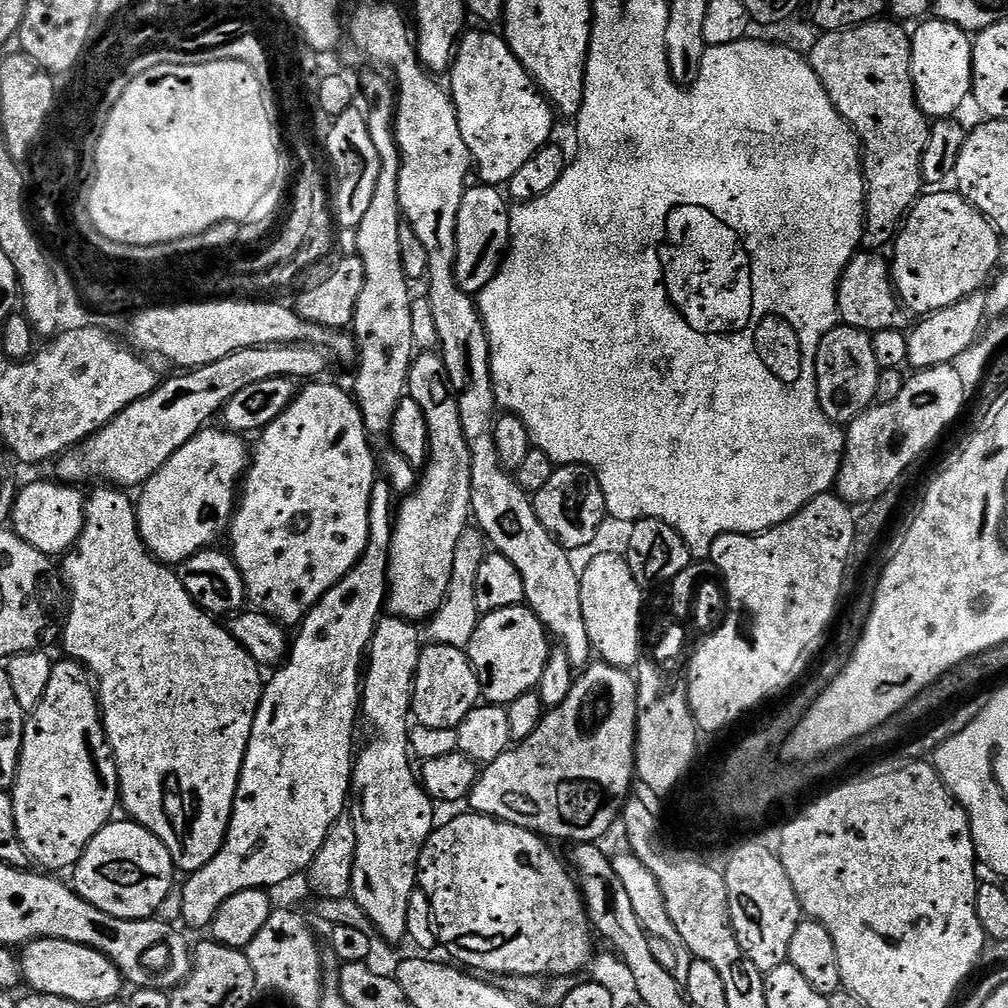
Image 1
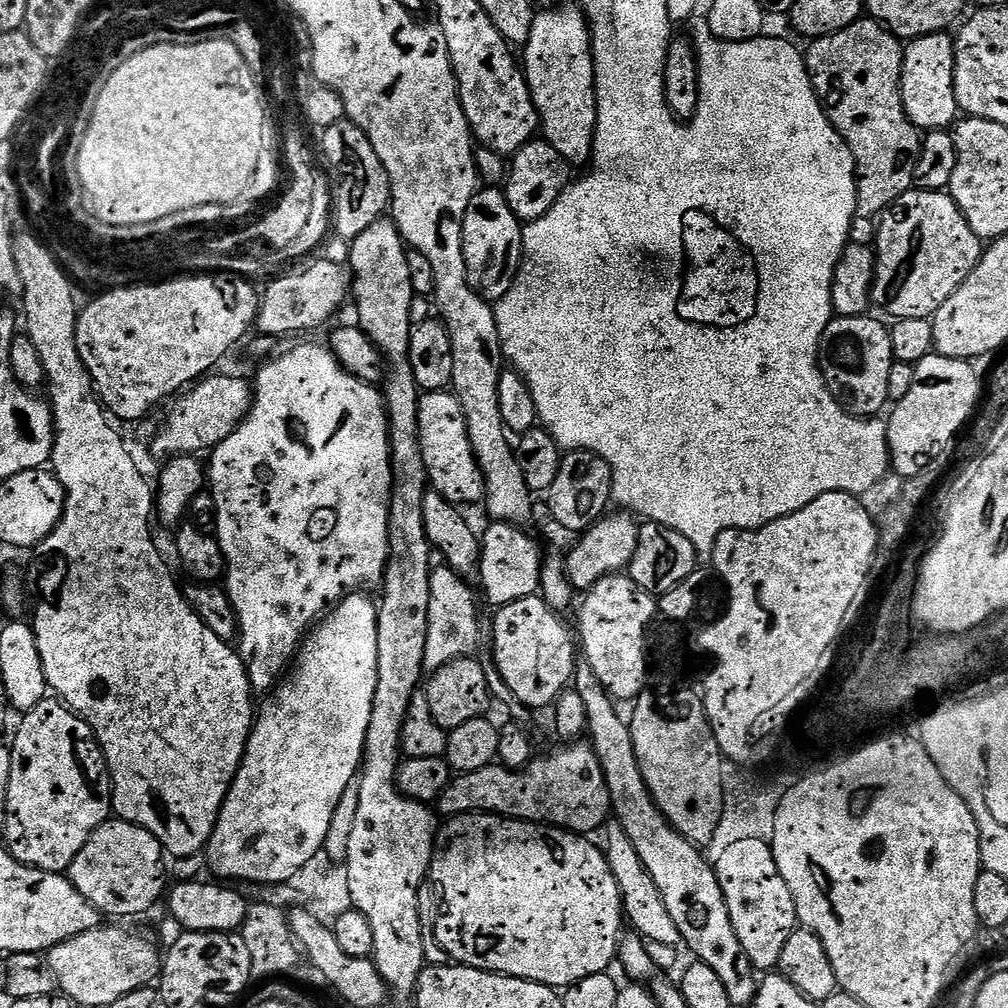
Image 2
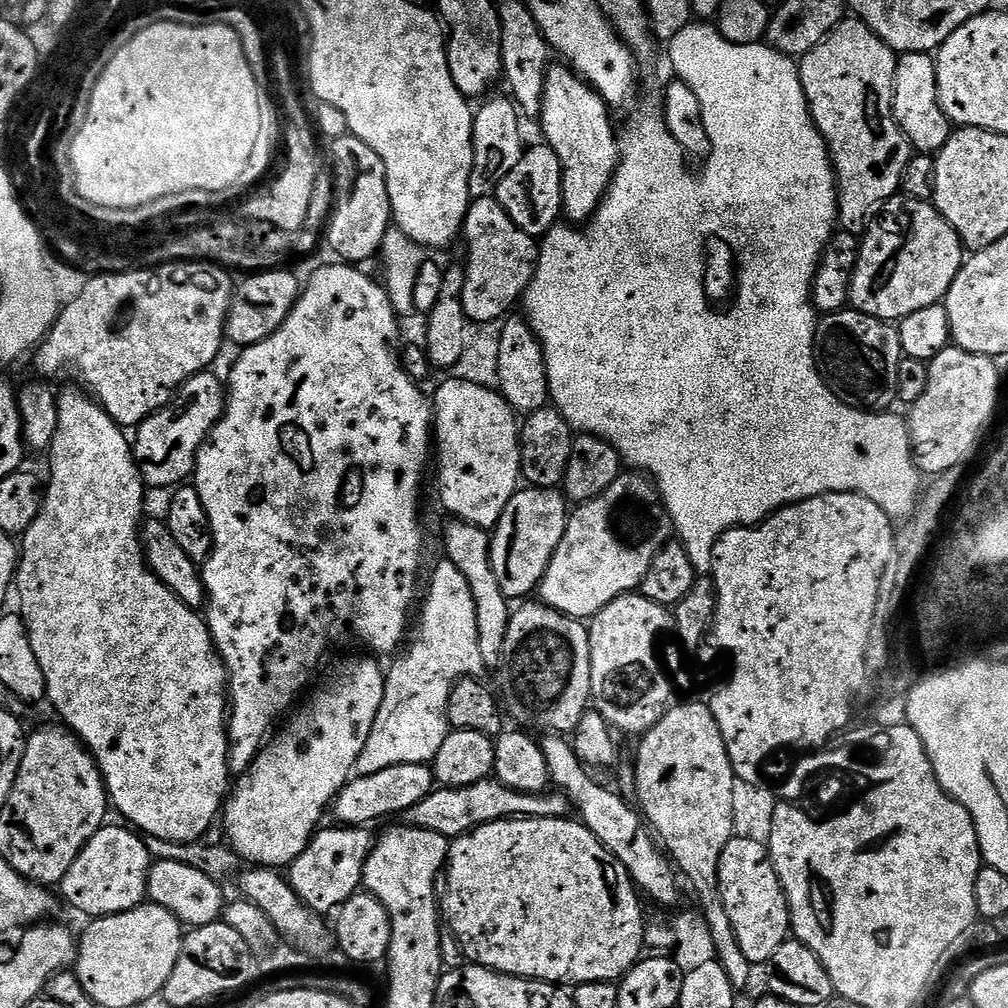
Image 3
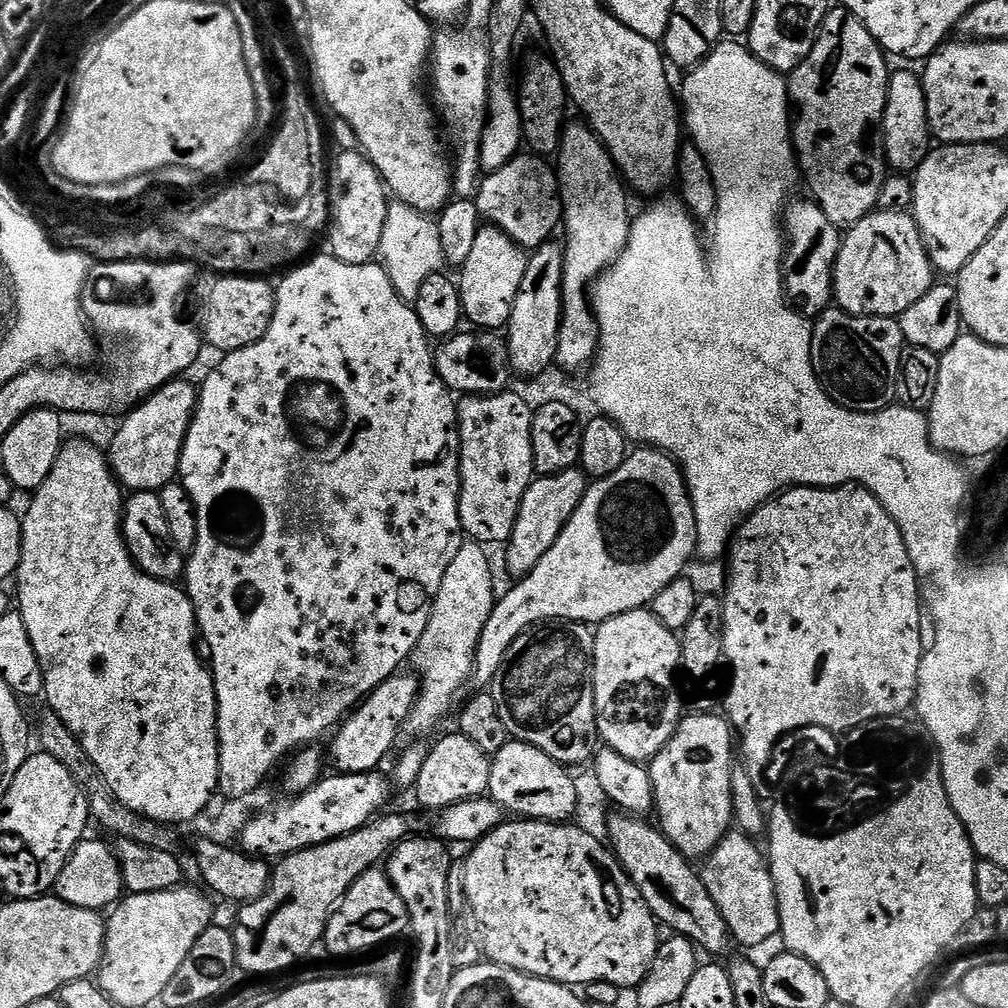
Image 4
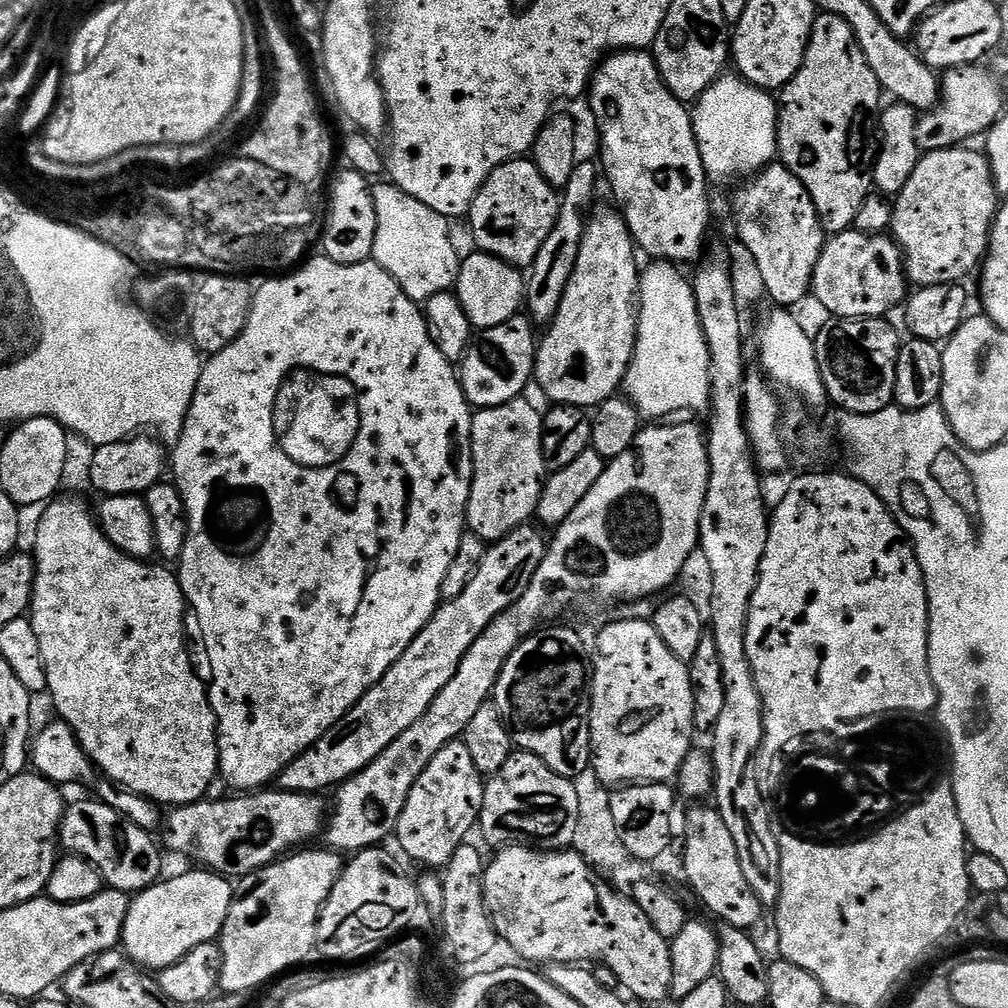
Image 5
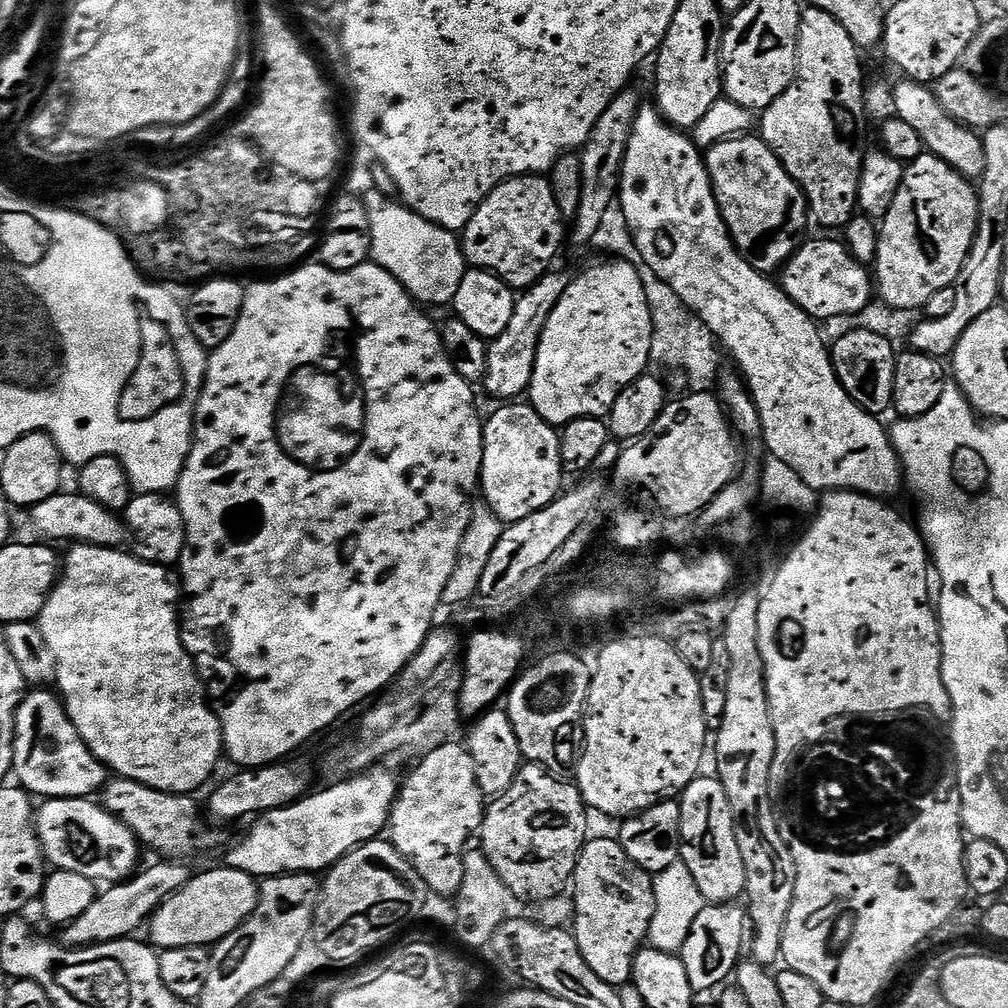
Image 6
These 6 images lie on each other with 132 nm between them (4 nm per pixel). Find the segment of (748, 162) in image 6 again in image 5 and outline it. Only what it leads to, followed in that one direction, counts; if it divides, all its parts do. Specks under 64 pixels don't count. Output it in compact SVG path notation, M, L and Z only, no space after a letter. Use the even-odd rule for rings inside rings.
M779 162L760 169L740 186L732 200L736 232L756 263L756 272L773 300L771 303L785 310L795 309L795 304L809 299L814 270L824 249L826 233L818 210L806 186Z

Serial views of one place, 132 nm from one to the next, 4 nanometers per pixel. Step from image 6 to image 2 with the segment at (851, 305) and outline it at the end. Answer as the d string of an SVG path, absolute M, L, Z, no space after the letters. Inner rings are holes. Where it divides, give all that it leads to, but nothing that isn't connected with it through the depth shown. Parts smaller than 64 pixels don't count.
M910 190L906 194L902 194L896 199L891 208L879 217L878 225L874 232L874 251L876 253L876 267L872 277L872 291L870 300L873 305L876 304L880 308L885 308L892 315L893 321L905 320L906 318L922 318L927 320L935 314L942 306L942 302L946 302L946 298L950 298L950 294L954 294L954 290L958 290L958 286L962 286L962 282L970 273L972 273L977 262L982 255L982 242L974 234L974 230L970 230L970 222L966 222L966 218L962 214L959 206L952 201L951 195L947 191L942 192L925 192L923 190Z

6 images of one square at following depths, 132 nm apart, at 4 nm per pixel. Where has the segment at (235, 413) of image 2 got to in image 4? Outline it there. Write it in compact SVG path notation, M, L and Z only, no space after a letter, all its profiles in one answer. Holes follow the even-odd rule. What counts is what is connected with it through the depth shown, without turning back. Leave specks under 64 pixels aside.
M177 378L157 388L121 419L125 420L121 422L112 445L106 448L106 455L112 473L129 493L159 492L177 479L180 455L192 425L192 415L196 413L197 399L197 385L192 385L188 378Z

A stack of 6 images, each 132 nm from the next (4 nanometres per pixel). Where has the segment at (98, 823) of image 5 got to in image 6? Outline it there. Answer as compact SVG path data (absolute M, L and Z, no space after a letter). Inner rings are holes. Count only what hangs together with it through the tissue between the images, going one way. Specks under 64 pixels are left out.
M85 798L83 800L49 800L35 809L34 823L36 836L40 840L40 849L44 852L44 859L53 869L74 870L74 874L82 874L94 882L101 882L111 886L119 884L131 877L137 871L136 863L140 860L142 845L136 839L136 835L124 825L121 820L114 818L95 799Z

